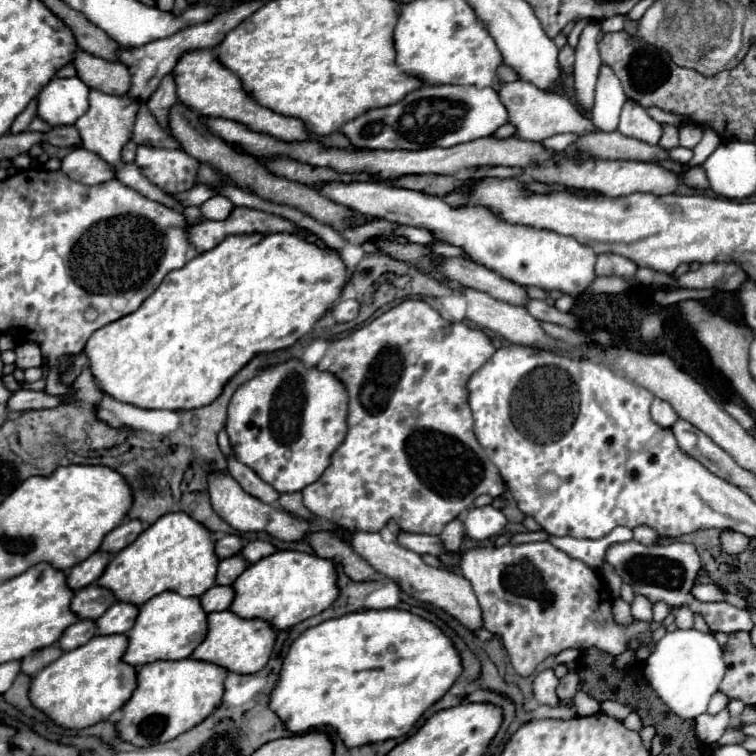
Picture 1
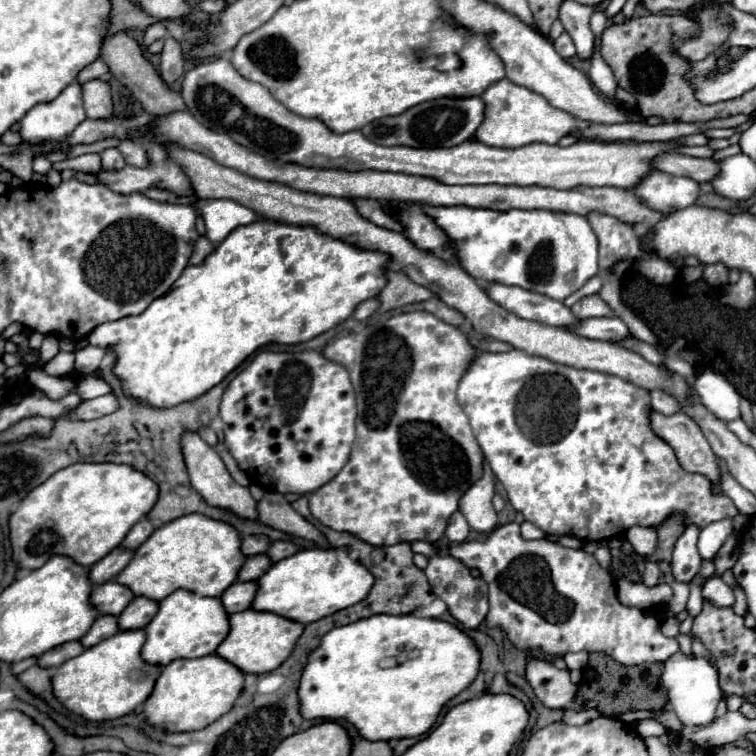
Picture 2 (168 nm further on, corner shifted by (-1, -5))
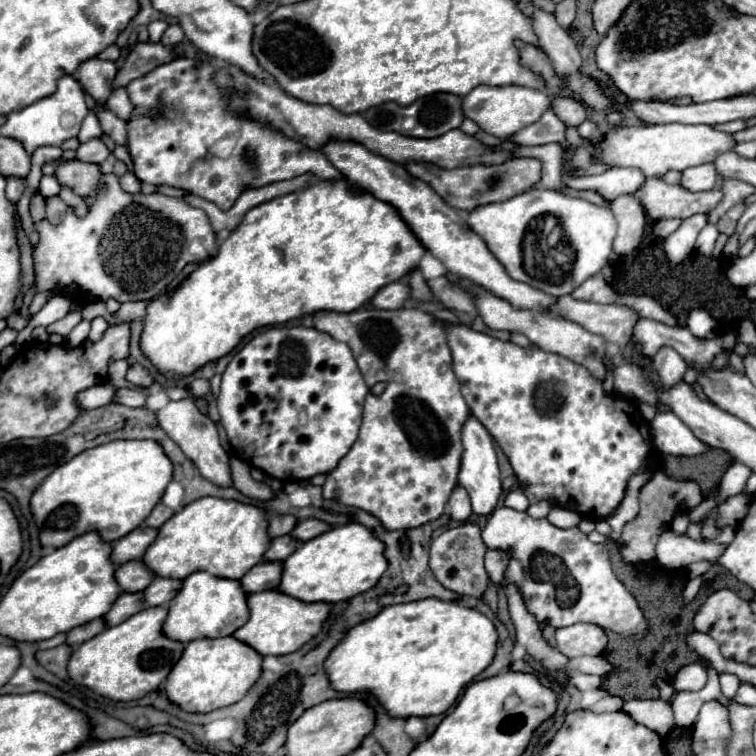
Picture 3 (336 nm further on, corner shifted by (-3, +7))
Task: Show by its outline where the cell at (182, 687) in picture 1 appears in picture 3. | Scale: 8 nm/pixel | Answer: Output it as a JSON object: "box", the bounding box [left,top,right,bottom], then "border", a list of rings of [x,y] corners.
{"box":[163,636,261,714],"border":[[[233,636],[213,640],[211,638],[193,640],[185,646],[181,660],[171,668],[163,684],[163,694],[183,712],[207,714],[241,700],[245,692],[257,682],[259,674],[261,674],[261,656],[247,644],[235,640]]]}

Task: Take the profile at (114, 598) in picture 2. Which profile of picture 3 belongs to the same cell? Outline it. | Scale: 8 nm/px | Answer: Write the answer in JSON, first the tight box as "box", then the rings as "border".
{"box":[115,560,153,592],"border":[[[131,560],[129,564],[121,564],[115,570],[115,580],[123,592],[141,592],[153,580],[153,574],[145,568],[141,560]]]}

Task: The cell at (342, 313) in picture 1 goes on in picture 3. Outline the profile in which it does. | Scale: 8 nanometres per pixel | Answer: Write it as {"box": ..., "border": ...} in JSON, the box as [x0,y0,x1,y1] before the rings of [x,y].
{"box":[371,280,409,310],"border":[[[399,280],[399,282],[393,282],[393,284],[383,286],[383,288],[371,298],[371,304],[373,304],[375,308],[395,310],[395,308],[401,308],[407,298],[409,298],[409,286]]]}

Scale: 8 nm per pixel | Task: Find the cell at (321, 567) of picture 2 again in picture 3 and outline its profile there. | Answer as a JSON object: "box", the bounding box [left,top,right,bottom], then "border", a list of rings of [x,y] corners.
{"box":[277,522,387,604],"border":[[[349,522],[339,528],[331,528],[329,532],[323,532],[313,540],[301,542],[295,552],[283,562],[281,582],[277,590],[303,602],[335,604],[373,588],[385,568],[387,560],[383,556],[383,542],[379,542],[363,524]]]}

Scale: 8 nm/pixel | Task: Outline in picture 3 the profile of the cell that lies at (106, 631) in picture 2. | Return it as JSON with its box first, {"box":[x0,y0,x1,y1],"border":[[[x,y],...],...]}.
{"box":[103,594,143,626],"border":[[[119,594],[119,598],[113,602],[109,612],[103,616],[105,626],[117,626],[125,622],[129,616],[143,610],[141,594]]]}

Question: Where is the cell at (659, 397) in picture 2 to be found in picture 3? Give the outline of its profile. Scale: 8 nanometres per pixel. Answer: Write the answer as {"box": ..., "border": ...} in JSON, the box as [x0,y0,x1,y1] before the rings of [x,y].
{"box":[653,346,687,390],"border":[[[665,346],[653,356],[653,370],[659,376],[661,386],[665,390],[669,390],[669,388],[673,388],[675,384],[679,384],[683,380],[687,364],[685,364],[685,360],[681,360],[679,352]]]}

